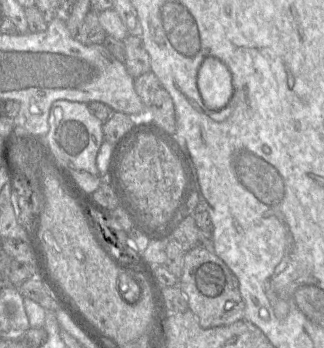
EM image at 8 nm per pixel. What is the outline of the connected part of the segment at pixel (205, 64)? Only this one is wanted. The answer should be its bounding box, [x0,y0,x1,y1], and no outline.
[197,57,233,110]

